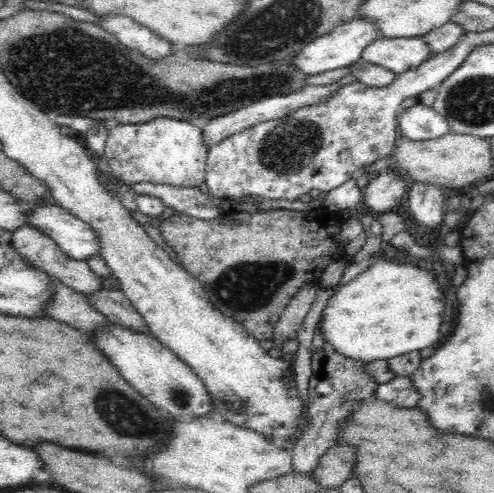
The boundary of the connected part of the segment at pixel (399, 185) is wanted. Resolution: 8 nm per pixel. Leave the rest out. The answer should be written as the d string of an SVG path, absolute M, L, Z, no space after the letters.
M379 172L361 189L362 205L366 208L366 212L376 216L392 212L400 205L400 198L404 196L409 184L410 182L395 172Z

